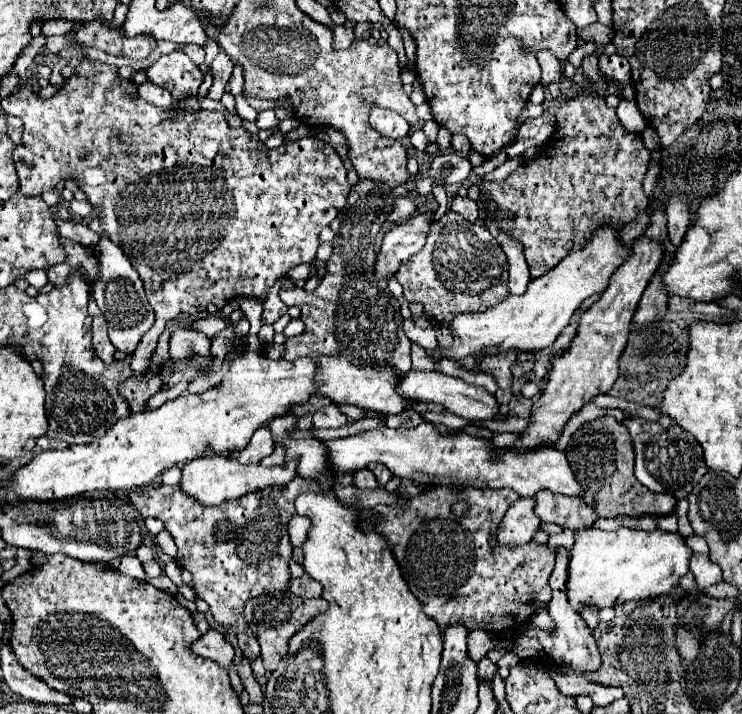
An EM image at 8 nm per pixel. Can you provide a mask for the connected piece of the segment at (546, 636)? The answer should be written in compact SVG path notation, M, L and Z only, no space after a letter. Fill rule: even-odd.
M557 548L557 562L555 562L555 570L551 574L551 590L553 590L553 598L549 602L549 614L555 622L555 632L543 632L543 630L537 630L535 626L529 626L529 628L523 628L519 634L521 636L529 636L529 638L537 638L545 650L545 654L549 658L553 658L555 664L559 664L561 668L567 668L567 670L573 670L575 674L591 674L591 672L597 672L599 666L601 666L601 654L597 650L597 644L595 644L595 638L591 634L591 630L585 626L583 618L571 608L569 600L567 600L567 594L565 594L565 584L567 584L567 566L569 566L569 550L567 548Z

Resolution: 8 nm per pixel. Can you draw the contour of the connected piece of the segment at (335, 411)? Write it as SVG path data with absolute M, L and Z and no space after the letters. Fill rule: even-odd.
M335 404L323 406L321 410L317 410L313 414L313 426L315 428L341 428L345 424L347 424L347 418Z

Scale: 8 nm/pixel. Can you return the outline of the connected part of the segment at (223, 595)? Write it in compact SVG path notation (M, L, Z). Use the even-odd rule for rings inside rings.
M297 476L283 488L263 488L257 496L245 496L239 502L233 500L229 522L223 520L223 504L203 506L177 486L153 484L147 488L135 488L127 498L139 510L141 518L155 516L163 520L165 530L177 544L177 564L193 574L197 596L209 604L213 620L241 636L241 632L249 634L249 626L243 618L245 602L253 596L271 590L285 590L289 586L293 546L289 542L287 524L295 516L295 498L309 492L309 484L311 480Z

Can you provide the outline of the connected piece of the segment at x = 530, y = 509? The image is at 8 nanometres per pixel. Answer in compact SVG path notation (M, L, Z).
M519 498L507 510L497 540L505 546L523 546L533 540L535 532L541 528L539 516L535 516L535 502L533 498Z

